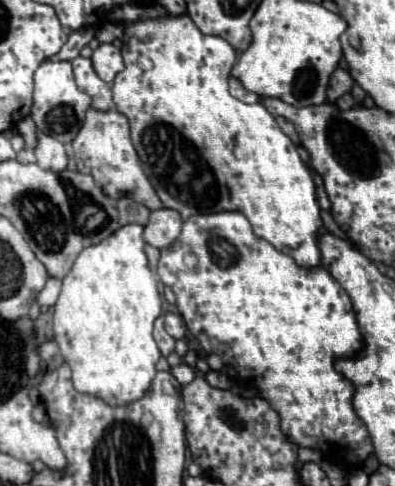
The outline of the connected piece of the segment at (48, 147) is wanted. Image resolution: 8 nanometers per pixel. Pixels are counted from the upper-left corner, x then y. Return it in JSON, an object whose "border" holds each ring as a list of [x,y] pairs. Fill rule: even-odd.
{"border":[[[38,133],[38,147],[36,147],[36,159],[42,169],[48,171],[64,171],[68,165],[68,157],[64,151],[64,145],[56,141],[54,137],[48,137],[44,133]]]}

